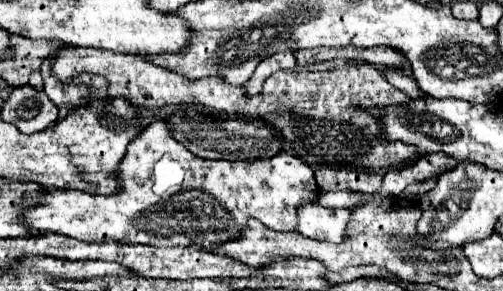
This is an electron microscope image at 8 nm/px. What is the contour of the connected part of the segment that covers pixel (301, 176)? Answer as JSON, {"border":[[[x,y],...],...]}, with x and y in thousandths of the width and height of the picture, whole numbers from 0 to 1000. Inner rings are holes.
{"border":[[[306,412],[266,488],[258,488],[247,550],[239,557],[239,612],[247,646],[231,674],[195,674],[159,653],[91,653],[83,687],[68,694],[48,735],[60,784],[80,797],[131,804],[167,832],[250,832],[250,838],[290,838],[306,852],[330,845],[394,845],[425,852],[457,825],[477,818],[493,770],[493,749],[517,756],[541,790],[588,790],[592,735],[588,715],[604,694],[632,687],[632,632],[624,591],[592,536],[557,522],[533,550],[406,550],[370,515],[354,481],[346,481],[330,412]],[[318,557],[318,625],[306,598],[306,570]]]}

